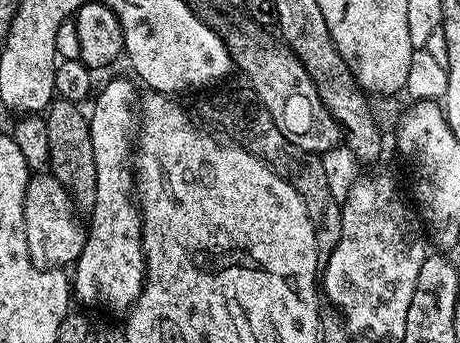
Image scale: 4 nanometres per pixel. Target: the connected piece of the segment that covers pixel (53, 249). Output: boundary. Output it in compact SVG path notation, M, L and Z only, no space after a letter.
M42 171L31 176L24 191L24 231L28 235L28 255L43 269L62 269L77 261L86 242L86 233L78 226L74 200L60 179Z

